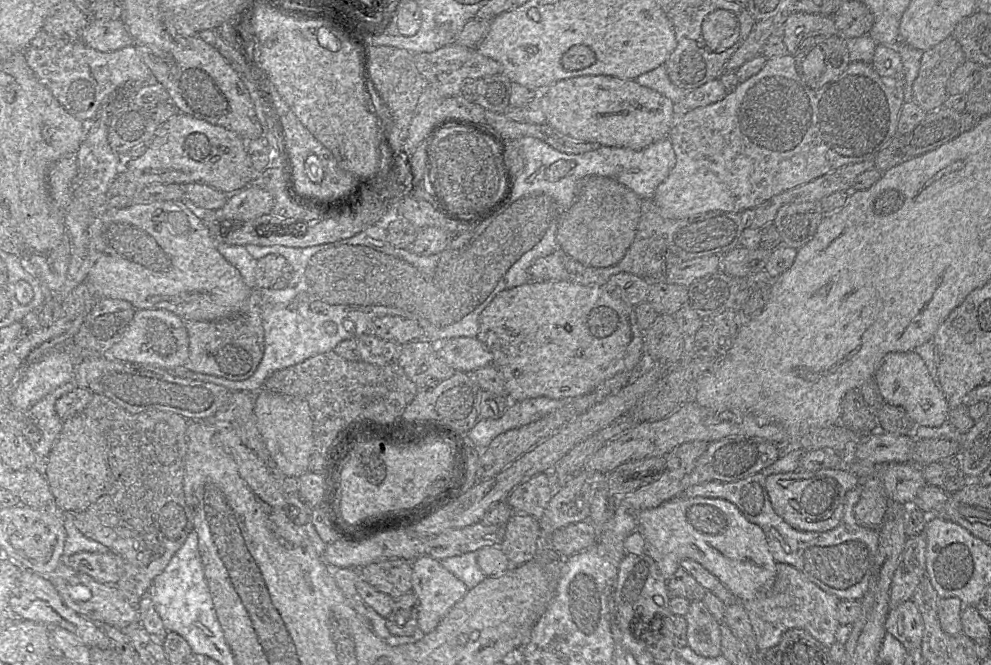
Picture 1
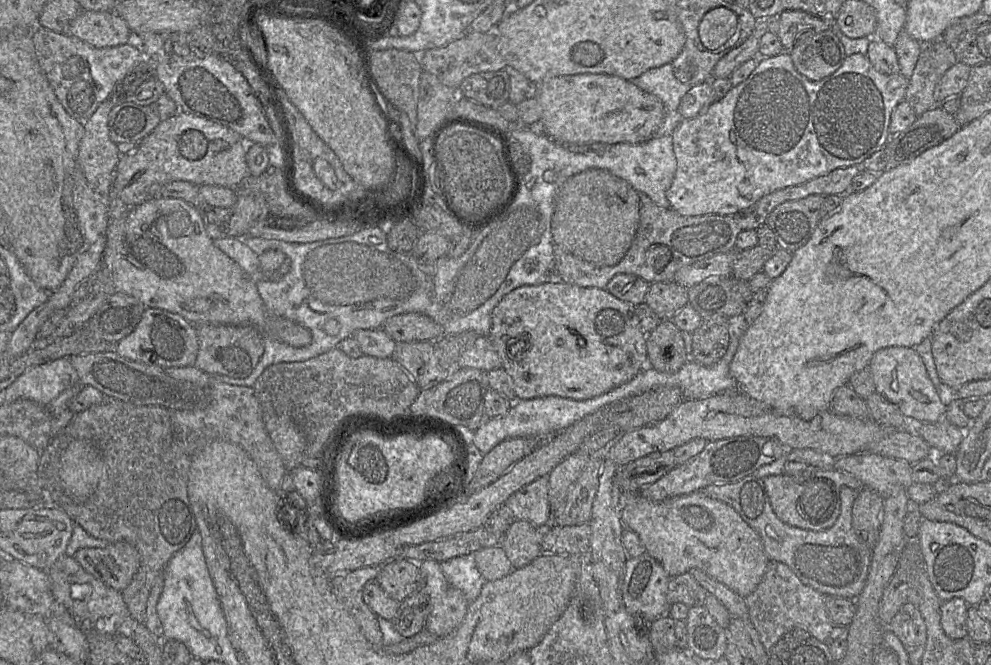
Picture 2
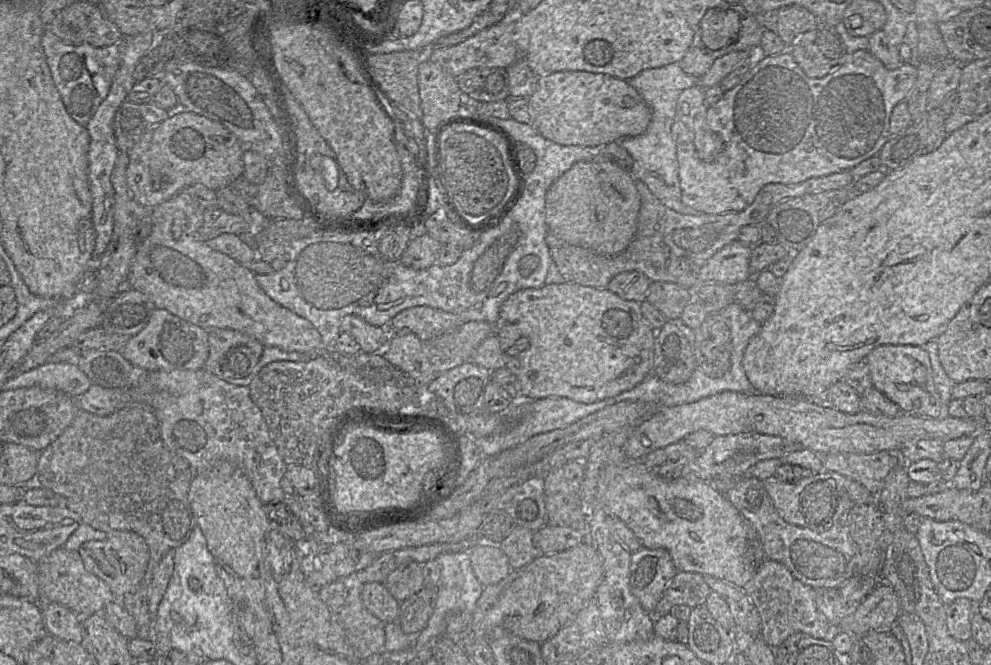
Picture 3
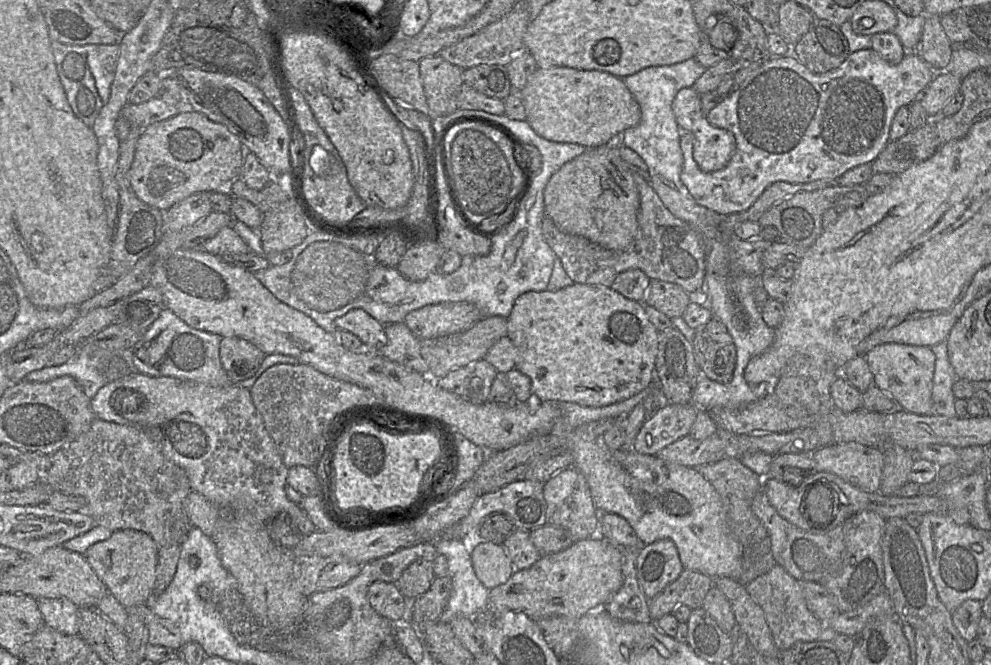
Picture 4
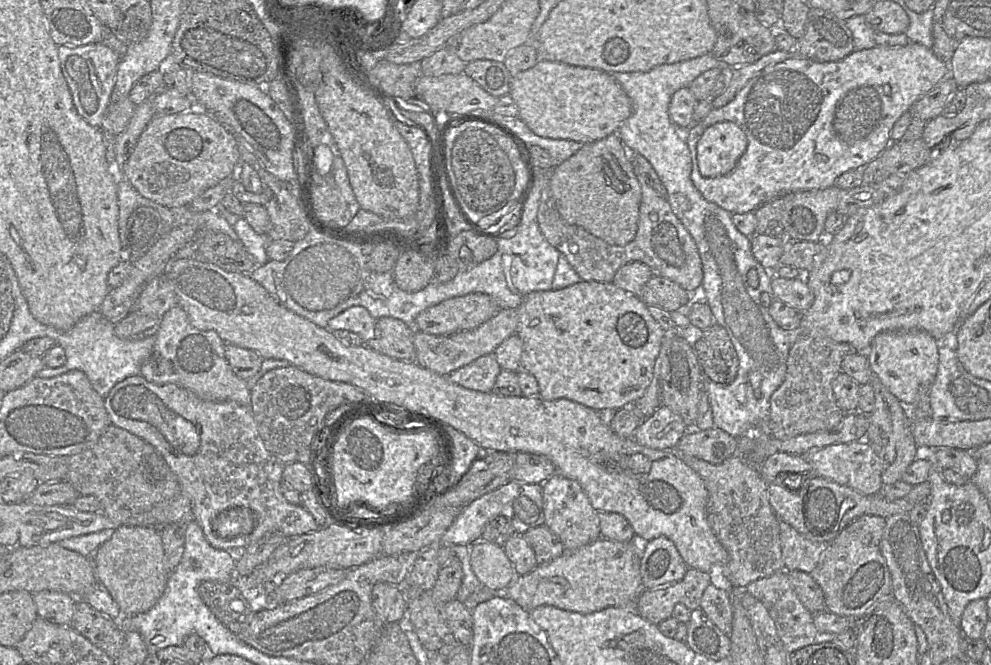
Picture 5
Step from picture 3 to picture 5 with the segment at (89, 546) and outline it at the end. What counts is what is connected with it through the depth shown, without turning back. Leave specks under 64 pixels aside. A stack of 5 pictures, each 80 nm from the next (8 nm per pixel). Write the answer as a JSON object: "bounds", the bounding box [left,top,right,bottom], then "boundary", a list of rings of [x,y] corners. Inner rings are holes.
{"bounds":[91,525,169,616],"boundary":[[[122,525],[115,529],[109,540],[98,547],[91,558],[98,581],[106,586],[122,616],[133,616],[150,610],[164,593],[169,574],[165,573],[164,549],[159,528],[162,527]]]}

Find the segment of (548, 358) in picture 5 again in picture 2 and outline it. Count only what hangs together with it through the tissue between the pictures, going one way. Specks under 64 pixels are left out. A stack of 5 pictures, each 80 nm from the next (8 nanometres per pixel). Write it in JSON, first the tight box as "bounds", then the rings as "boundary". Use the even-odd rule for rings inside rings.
{"bounds":[488,279,649,401],"boundary":[[[554,279],[538,285],[525,285],[505,295],[492,311],[488,338],[501,360],[501,368],[506,371],[513,381],[517,400],[558,396],[582,401],[602,395],[628,382],[645,367],[649,367],[647,366],[646,336],[647,334],[640,328],[634,305],[619,300],[606,289],[585,288]]]}

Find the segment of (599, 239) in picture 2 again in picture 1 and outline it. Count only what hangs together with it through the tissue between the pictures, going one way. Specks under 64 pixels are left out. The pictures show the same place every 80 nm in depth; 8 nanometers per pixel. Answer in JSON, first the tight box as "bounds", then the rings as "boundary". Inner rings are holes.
{"bounds":[558,176,642,267],"boundary":[[[602,176],[582,180],[577,196],[558,224],[558,248],[585,266],[610,267],[620,262],[631,246],[642,211],[642,199],[619,182]]]}

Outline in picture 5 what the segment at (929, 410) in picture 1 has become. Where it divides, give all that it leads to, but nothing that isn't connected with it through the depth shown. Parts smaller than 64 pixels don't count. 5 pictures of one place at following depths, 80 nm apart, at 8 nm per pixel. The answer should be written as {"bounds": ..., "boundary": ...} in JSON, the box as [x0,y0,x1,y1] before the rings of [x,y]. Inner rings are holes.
{"bounds":[866,331,945,408],"boundary":[[[884,331],[875,336],[873,341],[871,342],[870,347],[866,351],[866,357],[870,364],[870,368],[874,374],[882,383],[883,385],[895,396],[897,399],[903,403],[907,408],[913,407],[919,400],[919,396],[921,392],[928,390],[931,388],[932,384],[935,381],[935,377],[938,371],[939,365],[939,346],[940,342],[945,341],[938,341],[936,340],[931,334],[926,331],[913,331],[913,332],[896,332],[896,331]]]}

